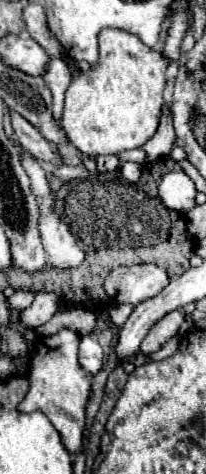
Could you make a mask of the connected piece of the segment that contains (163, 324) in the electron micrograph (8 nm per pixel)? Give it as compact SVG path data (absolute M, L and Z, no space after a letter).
M170 311L166 317L162 317L158 323L152 325L150 333L144 337L140 351L150 355L154 351L158 351L172 335L178 333L178 327L184 323L184 315L180 311Z

